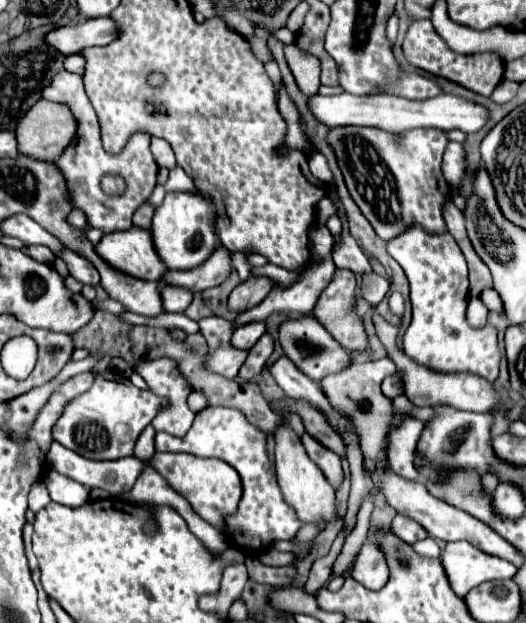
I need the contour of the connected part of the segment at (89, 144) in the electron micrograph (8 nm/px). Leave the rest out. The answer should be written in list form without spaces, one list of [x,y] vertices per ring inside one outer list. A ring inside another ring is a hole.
[[[68,71],[58,73],[56,81],[52,81],[50,87],[46,87],[42,91],[42,97],[48,99],[48,101],[66,103],[80,123],[78,125],[78,139],[74,143],[74,149],[72,151],[66,149],[66,155],[68,153],[74,153],[74,155],[70,155],[68,161],[66,161],[66,157],[64,159],[60,157],[56,161],[56,165],[62,169],[62,173],[66,177],[68,189],[70,189],[72,199],[74,199],[74,205],[86,213],[88,229],[96,227],[96,229],[108,231],[108,229],[128,229],[128,227],[132,227],[134,211],[152,195],[152,189],[156,185],[158,165],[156,165],[156,161],[150,153],[150,135],[148,133],[136,133],[128,139],[126,147],[118,155],[106,153],[104,147],[102,147],[102,141],[100,141],[98,115],[96,115],[90,99],[86,97],[82,76],[76,73],[68,73]],[[104,175],[124,177],[124,181],[126,181],[124,193],[118,195],[118,197],[104,193],[100,189],[100,179]]]

